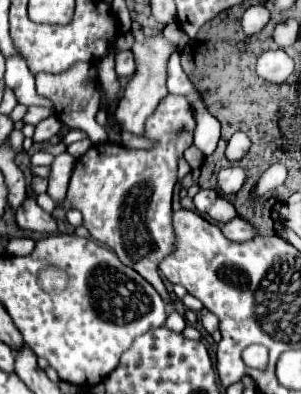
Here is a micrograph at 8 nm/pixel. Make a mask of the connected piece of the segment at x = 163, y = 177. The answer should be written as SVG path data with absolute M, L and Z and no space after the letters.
M167 95L159 101L153 115L145 121L145 137L155 141L155 147L151 149L127 149L117 143L99 143L93 145L83 157L79 157L79 163L75 163L75 171L69 183L67 199L61 205L63 211L69 207L75 207L83 213L83 227L91 233L93 239L107 245L117 253L123 265L135 269L139 275L143 275L163 297L163 301L173 307L173 299L169 297L163 279L159 275L159 263L169 255L169 247L173 245L173 225L171 225L171 197L173 187L177 183L177 165L183 157L185 149L193 145L193 131L195 131L195 117L191 103L183 95Z

